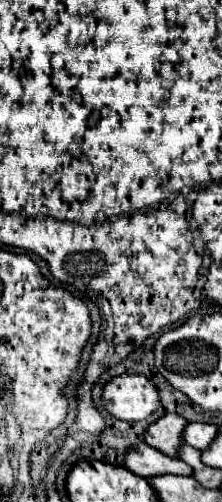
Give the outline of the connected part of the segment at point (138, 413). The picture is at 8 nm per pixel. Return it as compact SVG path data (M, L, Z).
M121 374L105 384L101 402L117 420L135 422L151 416L159 408L159 392L145 376Z

